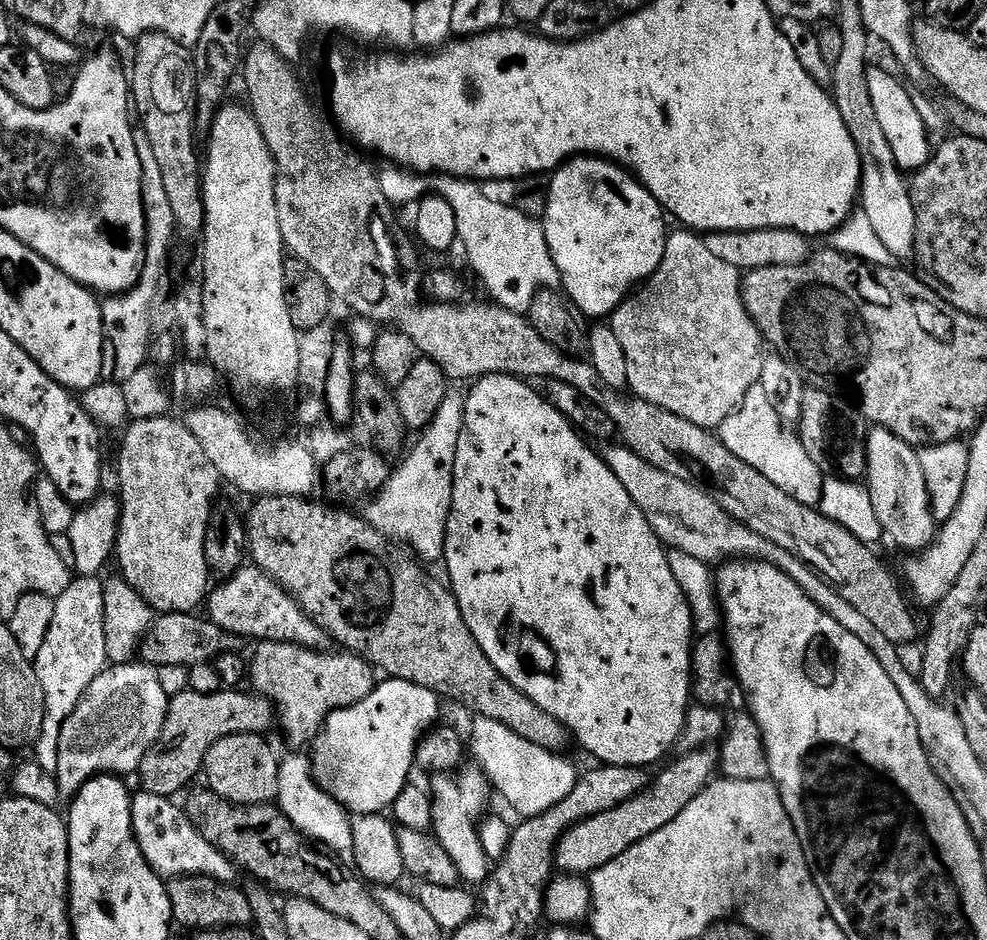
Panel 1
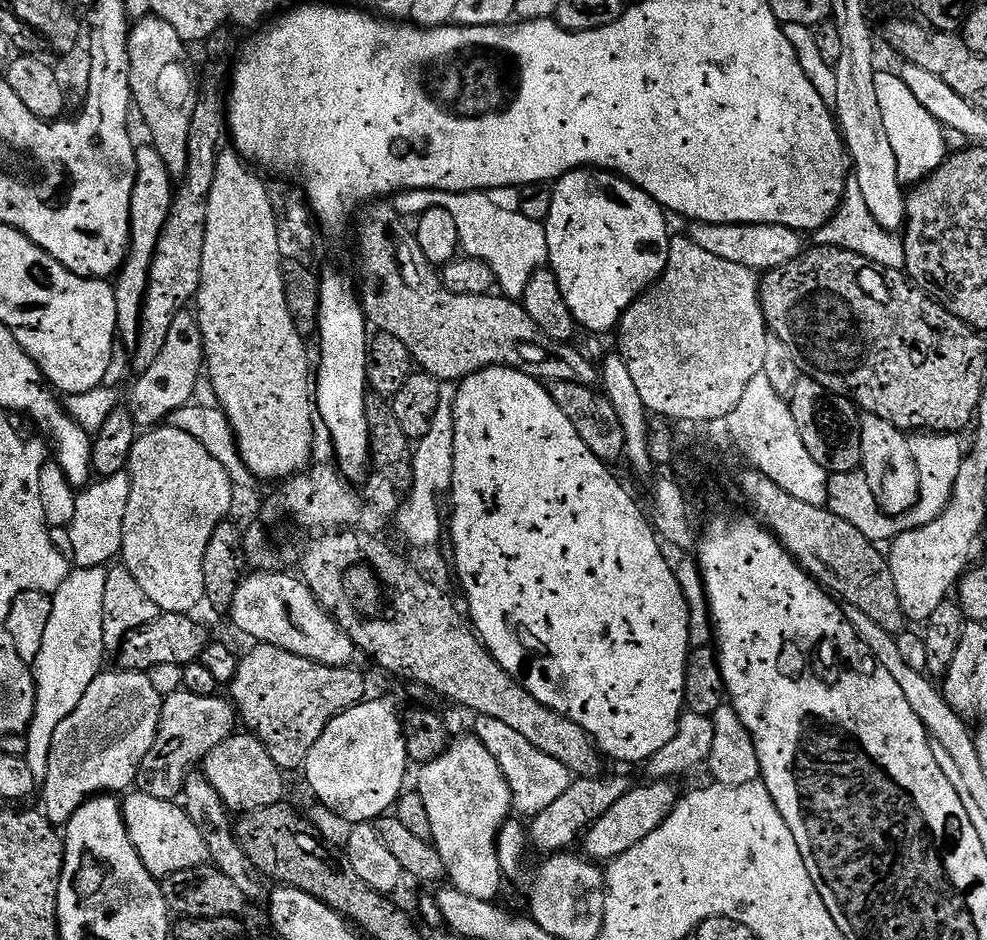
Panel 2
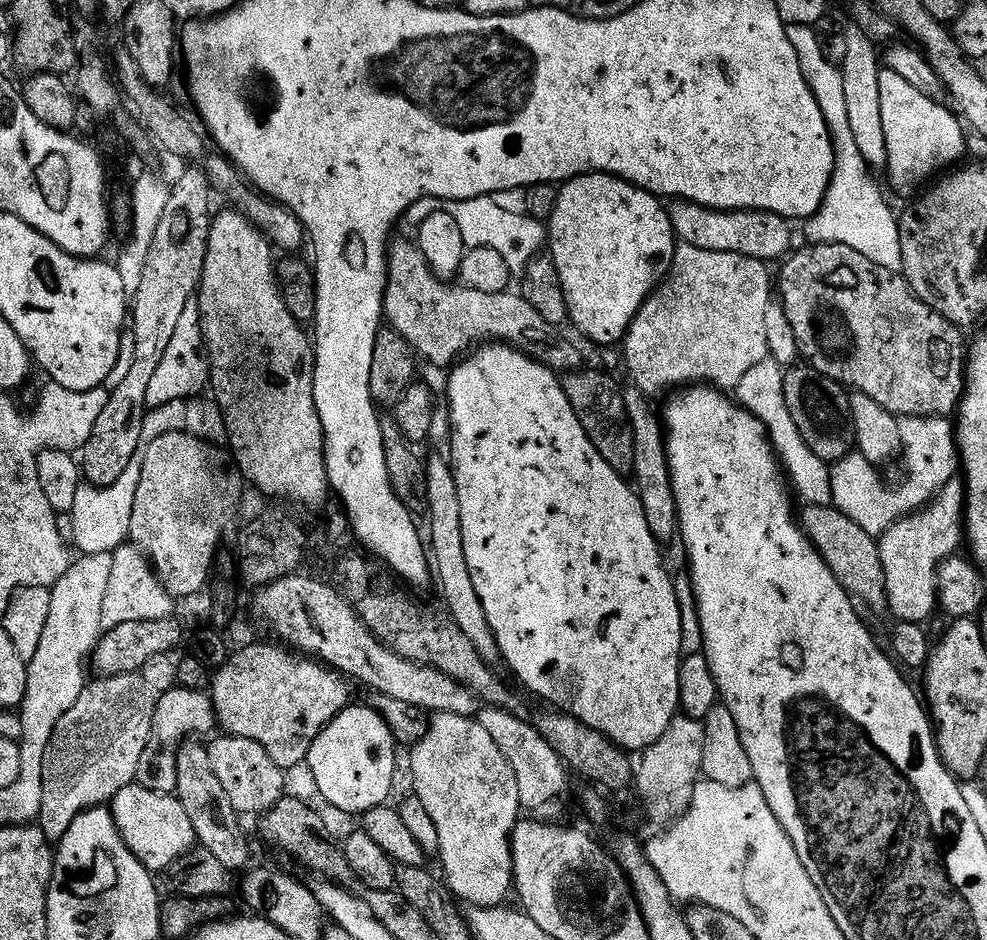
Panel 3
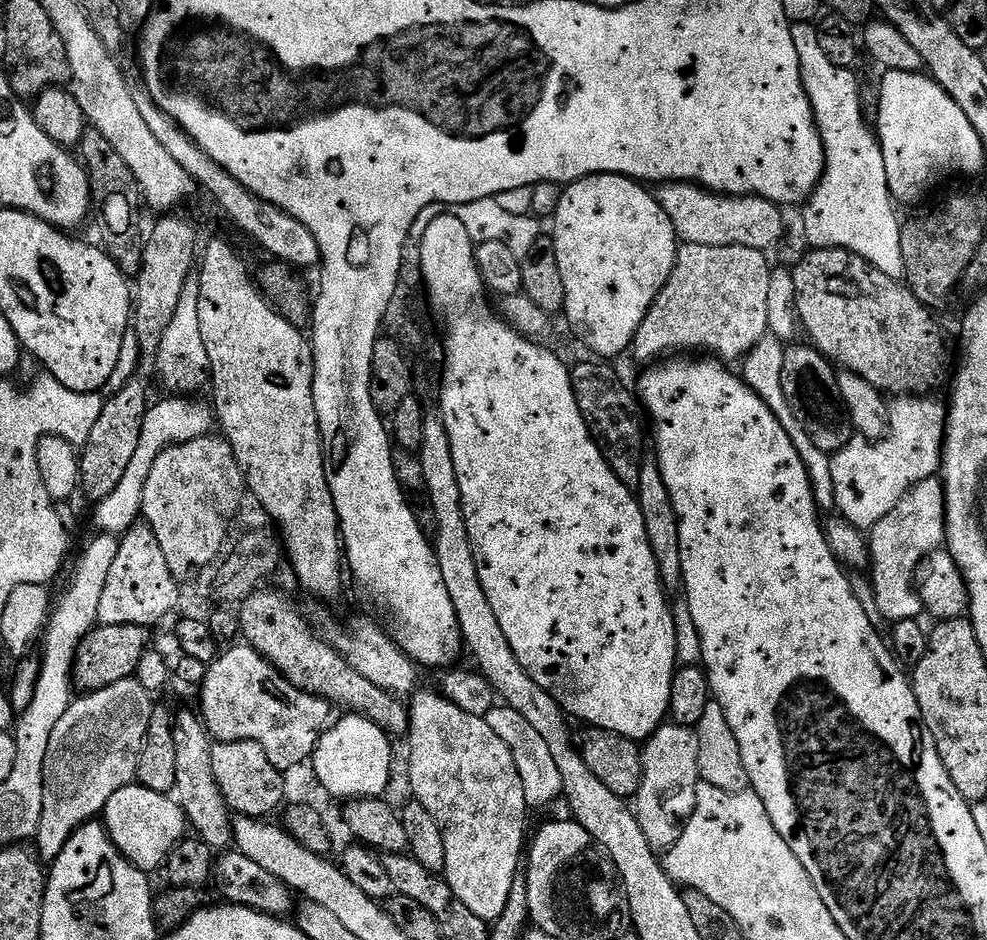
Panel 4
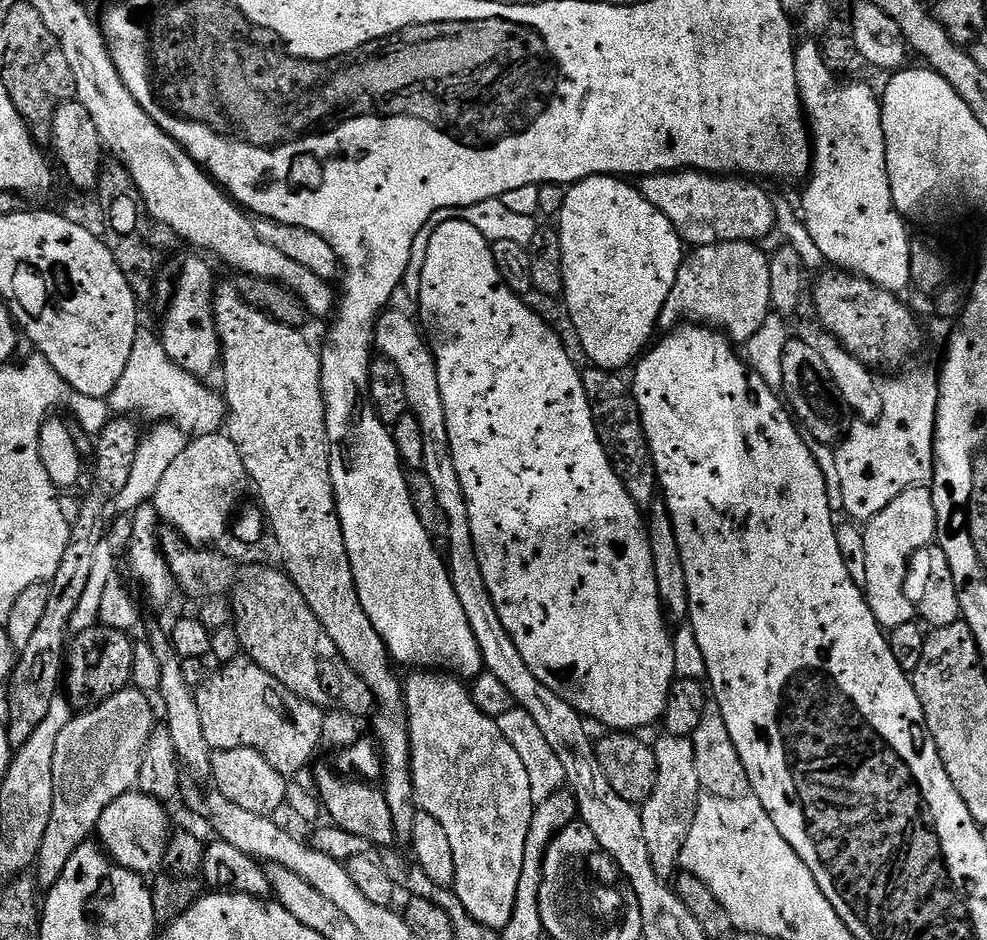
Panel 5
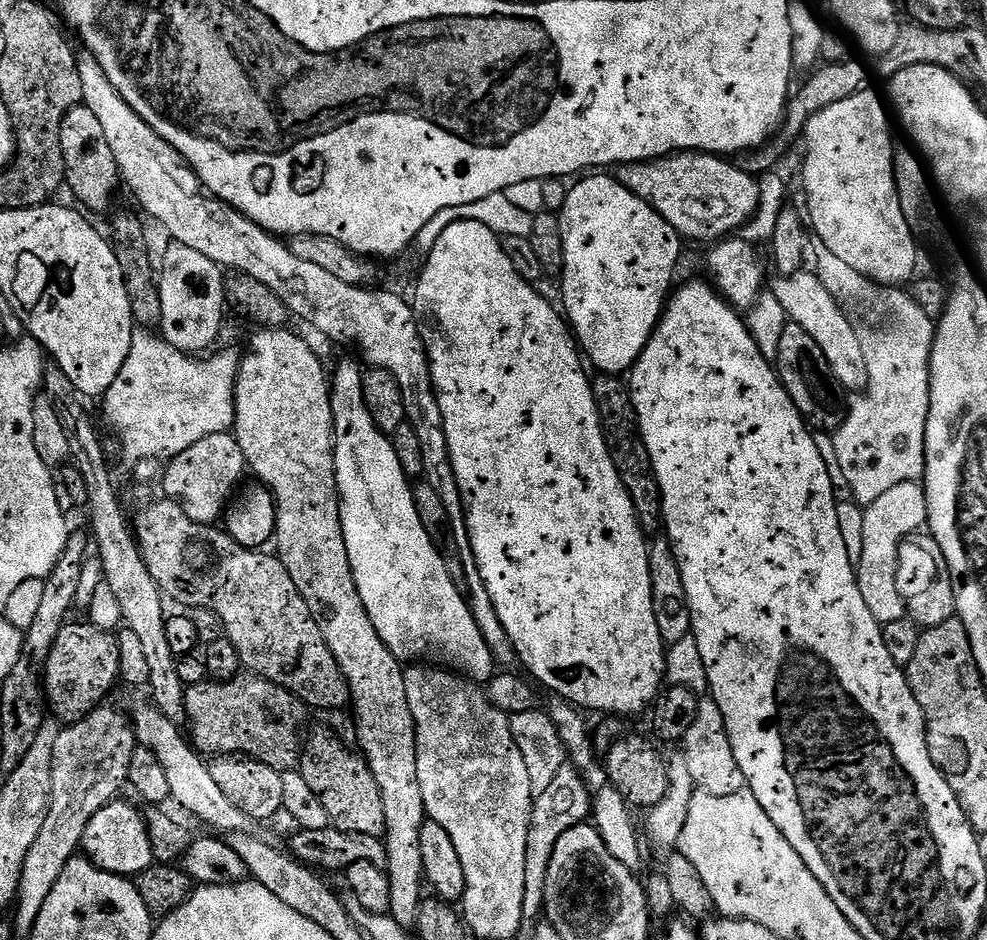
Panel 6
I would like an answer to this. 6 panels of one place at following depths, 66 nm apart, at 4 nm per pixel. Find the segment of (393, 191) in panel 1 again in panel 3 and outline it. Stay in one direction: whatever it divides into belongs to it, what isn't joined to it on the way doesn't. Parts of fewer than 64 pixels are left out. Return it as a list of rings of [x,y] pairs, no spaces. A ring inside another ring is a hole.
[[[425,196],[423,200],[414,202],[404,211],[403,223],[409,224],[412,230],[418,230],[422,222],[435,212],[445,212],[454,218],[458,230],[464,239],[465,249],[489,248],[496,250],[506,262],[506,266],[513,274],[523,273],[525,266],[541,251],[546,244],[546,228],[539,220],[532,220],[529,216],[519,216],[503,211],[493,202],[490,196],[479,196],[473,200],[439,200],[437,196]]]

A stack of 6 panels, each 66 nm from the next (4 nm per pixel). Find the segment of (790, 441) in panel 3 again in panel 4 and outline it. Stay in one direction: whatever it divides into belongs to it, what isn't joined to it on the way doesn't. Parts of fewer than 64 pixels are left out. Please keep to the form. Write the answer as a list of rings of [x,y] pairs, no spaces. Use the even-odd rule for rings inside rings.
[[[771,334],[764,336],[749,350],[748,355],[744,357],[742,361],[742,367],[744,367],[742,378],[764,399],[766,406],[770,406],[772,413],[780,419],[784,429],[790,433],[798,454],[803,458],[805,466],[808,467],[812,486],[816,489],[817,508],[821,510],[829,508],[829,510],[832,510],[836,506],[832,456],[829,453],[818,450],[818,446],[814,446],[810,434],[802,431],[797,425],[796,419],[792,417],[792,407],[786,402],[786,394],[782,394],[782,358],[784,357],[784,349],[785,345],[777,336]]]

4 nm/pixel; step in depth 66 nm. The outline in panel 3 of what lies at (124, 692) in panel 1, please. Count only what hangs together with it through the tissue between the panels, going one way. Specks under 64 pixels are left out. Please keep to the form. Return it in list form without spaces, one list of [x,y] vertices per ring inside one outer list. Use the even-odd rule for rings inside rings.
[[[143,675],[108,676],[93,681],[93,684],[91,681],[85,686],[78,702],[74,702],[74,706],[70,706],[68,713],[60,719],[50,738],[50,746],[46,746],[46,758],[42,762],[42,810],[38,827],[50,842],[59,842],[82,813],[107,805],[116,797],[118,790],[135,781],[138,762],[142,762],[142,754],[150,738],[158,697],[146,690]]]

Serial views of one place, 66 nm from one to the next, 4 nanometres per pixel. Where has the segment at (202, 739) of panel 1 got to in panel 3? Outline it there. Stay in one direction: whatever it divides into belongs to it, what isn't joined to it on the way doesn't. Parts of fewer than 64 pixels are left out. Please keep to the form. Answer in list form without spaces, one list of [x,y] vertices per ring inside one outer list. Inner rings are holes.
[[[177,686],[162,694],[156,702],[154,722],[150,726],[150,738],[142,754],[142,762],[138,762],[135,783],[158,794],[175,793],[180,747],[184,745],[185,740],[205,738],[204,736],[208,735],[211,737],[217,728],[216,711],[208,692],[195,692]]]

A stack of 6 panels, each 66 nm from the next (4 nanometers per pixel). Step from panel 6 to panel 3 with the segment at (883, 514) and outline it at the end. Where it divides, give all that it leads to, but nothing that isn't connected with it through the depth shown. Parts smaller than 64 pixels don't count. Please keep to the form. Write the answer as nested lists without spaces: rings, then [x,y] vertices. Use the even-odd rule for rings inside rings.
[[[953,478],[946,487],[940,489],[938,495],[931,502],[924,505],[923,509],[918,512],[911,513],[904,516],[898,522],[894,522],[894,526],[890,526],[885,530],[884,535],[879,537],[878,543],[880,545],[880,557],[882,558],[882,570],[886,576],[886,598],[888,599],[888,612],[891,615],[896,615],[895,618],[899,623],[902,624],[924,624],[928,622],[928,619],[932,616],[932,611],[937,611],[938,608],[938,597],[936,594],[936,571],[940,569],[940,564],[943,560],[948,560],[952,556],[957,555],[959,546],[962,544],[962,525],[964,523],[964,501],[966,499],[966,489],[964,486],[963,479]]]

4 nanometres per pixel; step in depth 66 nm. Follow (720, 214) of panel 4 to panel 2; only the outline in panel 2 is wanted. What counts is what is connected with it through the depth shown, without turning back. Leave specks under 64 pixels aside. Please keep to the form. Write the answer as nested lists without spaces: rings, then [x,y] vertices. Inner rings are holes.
[[[693,223],[686,235],[702,250],[710,250],[710,254],[718,258],[726,258],[728,262],[738,262],[740,266],[751,268],[757,274],[763,274],[769,268],[786,266],[802,251],[801,233],[786,226],[777,224],[703,224]]]

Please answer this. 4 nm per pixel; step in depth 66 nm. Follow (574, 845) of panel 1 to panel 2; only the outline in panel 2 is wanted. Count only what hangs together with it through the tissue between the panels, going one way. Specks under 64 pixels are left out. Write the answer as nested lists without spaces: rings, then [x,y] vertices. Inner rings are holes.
[[[656,778],[648,783],[652,784],[631,788],[622,798],[618,798],[618,802],[614,802],[614,806],[610,806],[606,814],[588,825],[582,836],[582,852],[585,857],[596,862],[614,861],[626,854],[626,850],[638,846],[642,838],[654,834],[654,830],[658,830],[658,826],[666,822],[666,818],[676,809],[678,803],[678,791],[672,785],[675,783],[668,778]]]

